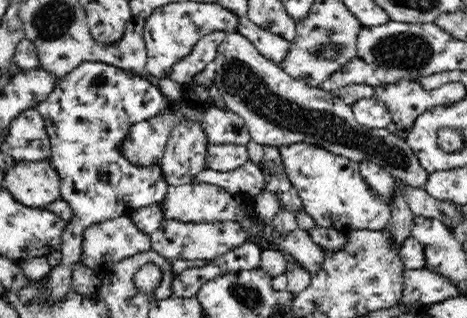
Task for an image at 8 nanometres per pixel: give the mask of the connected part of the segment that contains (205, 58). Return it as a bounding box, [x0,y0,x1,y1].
[167,31,229,85]

